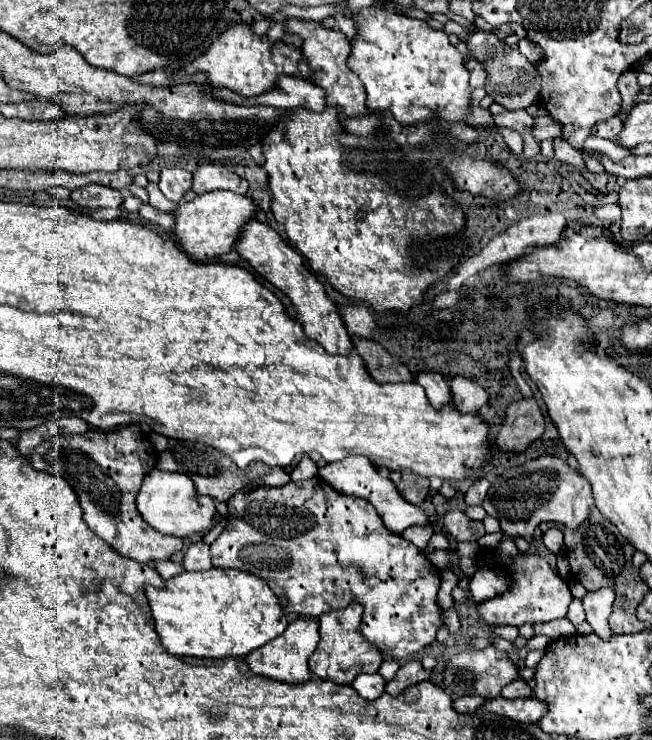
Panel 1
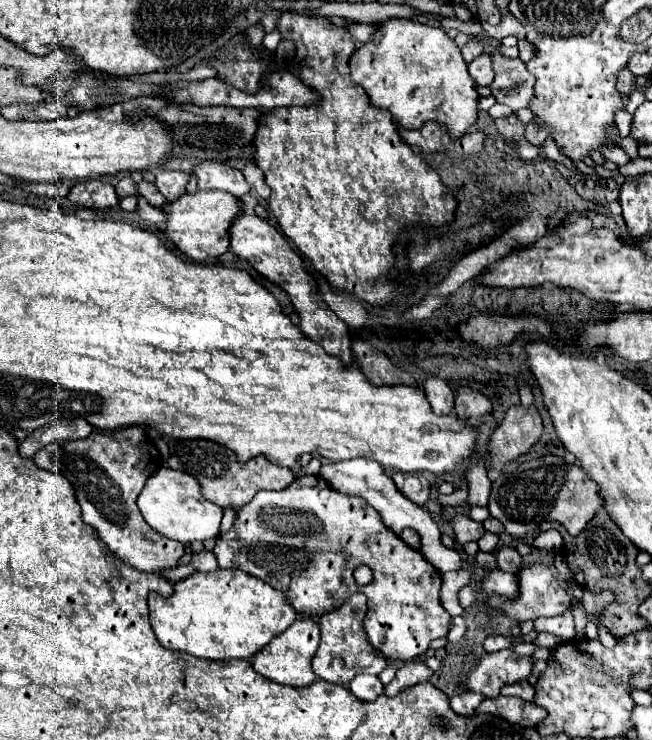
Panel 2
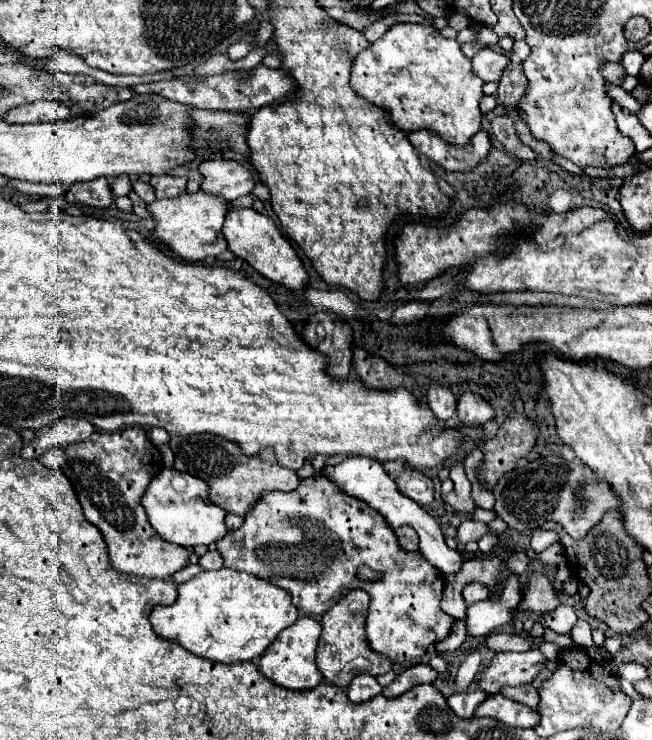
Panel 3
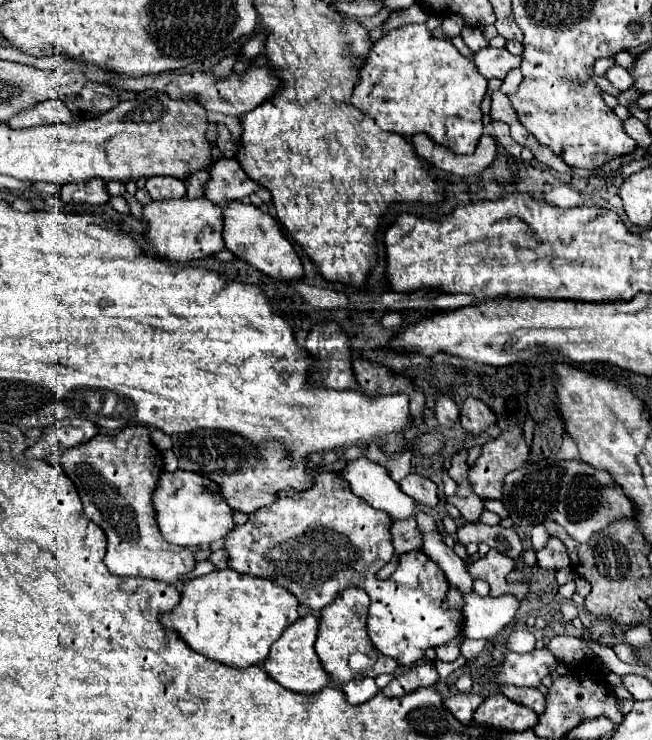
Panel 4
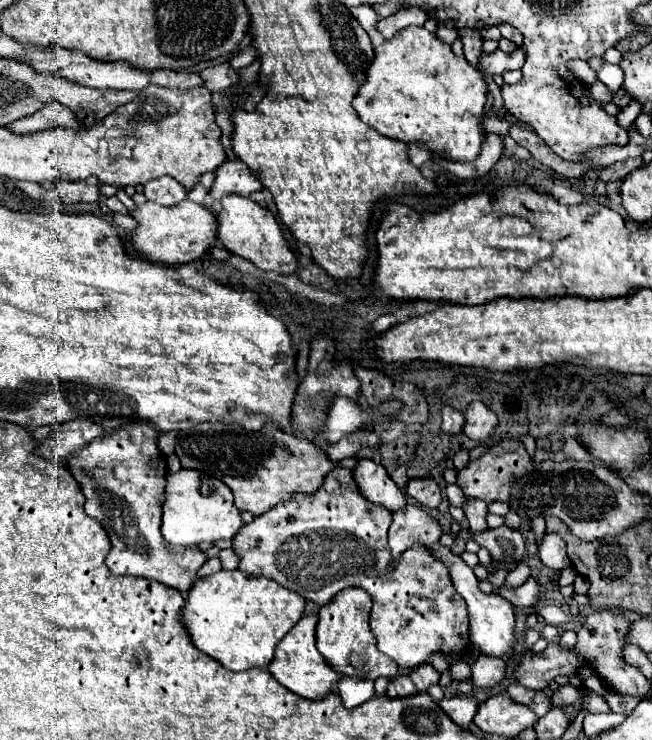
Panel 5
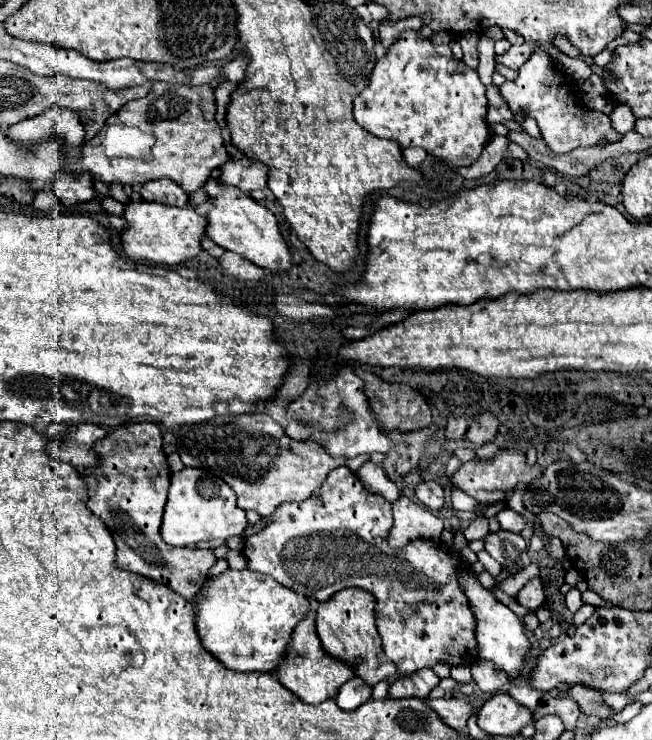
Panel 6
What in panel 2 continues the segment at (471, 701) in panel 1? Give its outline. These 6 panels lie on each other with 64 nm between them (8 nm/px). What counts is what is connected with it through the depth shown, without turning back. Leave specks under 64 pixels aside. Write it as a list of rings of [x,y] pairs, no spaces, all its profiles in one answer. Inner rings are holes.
[[[466,692],[466,694],[458,694],[458,696],[452,696],[450,698],[450,706],[456,714],[460,716],[472,716],[474,710],[478,708],[478,704],[484,700],[482,694],[476,694],[476,692]]]

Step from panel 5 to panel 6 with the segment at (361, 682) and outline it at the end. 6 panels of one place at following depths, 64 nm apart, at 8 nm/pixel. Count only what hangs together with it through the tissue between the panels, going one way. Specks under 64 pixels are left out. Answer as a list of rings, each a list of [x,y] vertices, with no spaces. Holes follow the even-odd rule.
[[[356,676],[356,678],[348,680],[344,686],[340,686],[338,696],[336,696],[336,704],[348,712],[356,710],[358,706],[362,706],[364,702],[370,700],[370,692],[372,692],[372,688],[366,686],[366,682]]]

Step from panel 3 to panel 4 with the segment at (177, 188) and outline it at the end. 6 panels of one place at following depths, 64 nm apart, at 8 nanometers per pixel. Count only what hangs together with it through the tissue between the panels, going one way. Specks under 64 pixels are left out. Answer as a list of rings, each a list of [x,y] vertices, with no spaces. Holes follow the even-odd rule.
[[[150,178],[146,190],[152,200],[178,200],[186,196],[186,182],[178,178]]]

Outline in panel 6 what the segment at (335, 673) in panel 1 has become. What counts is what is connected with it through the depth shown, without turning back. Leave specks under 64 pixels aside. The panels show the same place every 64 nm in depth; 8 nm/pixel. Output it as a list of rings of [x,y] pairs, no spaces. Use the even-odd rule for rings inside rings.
[[[344,588],[336,592],[330,600],[322,602],[316,610],[316,630],[322,646],[328,654],[352,664],[356,676],[360,676],[368,686],[376,686],[396,674],[396,666],[386,658],[382,650],[382,640],[376,628],[376,598],[362,588]]]

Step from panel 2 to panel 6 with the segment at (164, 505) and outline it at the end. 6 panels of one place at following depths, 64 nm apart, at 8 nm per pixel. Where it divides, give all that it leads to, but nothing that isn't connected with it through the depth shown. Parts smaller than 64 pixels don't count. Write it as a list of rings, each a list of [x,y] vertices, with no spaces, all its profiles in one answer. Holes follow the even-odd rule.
[[[182,468],[172,474],[168,490],[168,502],[162,520],[162,538],[172,546],[196,546],[202,540],[226,540],[240,536],[248,526],[246,510],[236,504],[234,490],[218,476],[208,474],[202,468]]]

